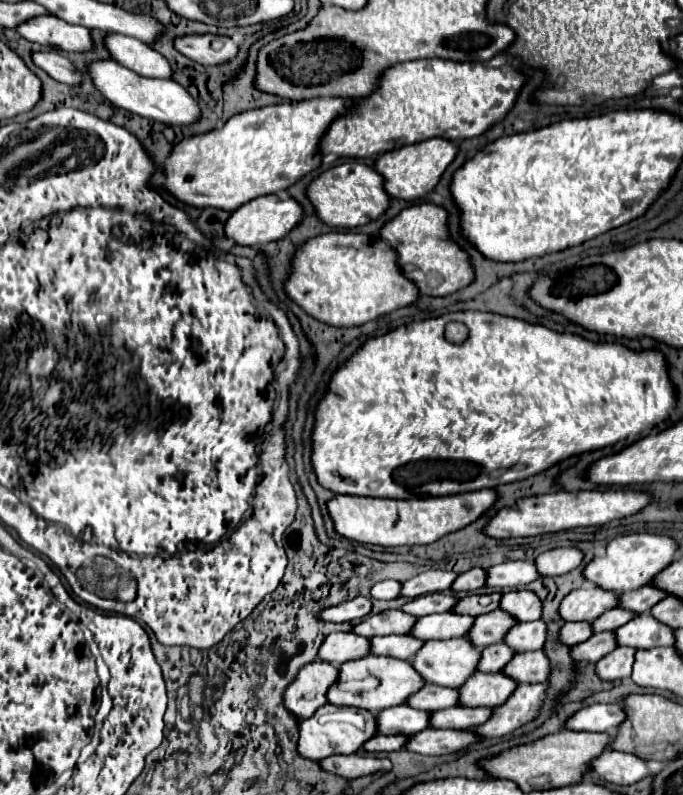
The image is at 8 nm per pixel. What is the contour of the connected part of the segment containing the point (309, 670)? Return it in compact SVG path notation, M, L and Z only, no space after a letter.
M312 661L304 665L296 679L284 689L284 707L296 719L308 719L312 713L326 703L330 685L338 679L338 669L324 661Z

